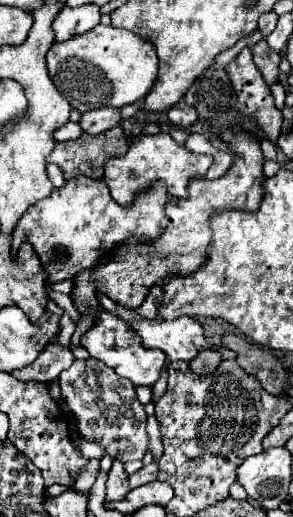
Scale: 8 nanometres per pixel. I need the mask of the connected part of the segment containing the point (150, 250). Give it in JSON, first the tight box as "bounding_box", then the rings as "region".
{"bounding_box":[72,129,262,315],"region":[[[222,129],[220,131],[222,139],[228,141],[232,145],[232,151],[236,153],[234,157],[234,165],[228,169],[228,173],[216,181],[206,181],[206,179],[192,179],[188,185],[188,197],[186,199],[168,199],[166,201],[166,215],[168,215],[168,225],[162,233],[162,237],[158,237],[152,243],[138,243],[138,241],[128,241],[120,247],[116,247],[106,259],[102,259],[94,269],[86,269],[82,273],[78,273],[74,277],[74,291],[72,291],[72,301],[74,307],[78,309],[80,315],[84,315],[90,307],[98,311],[102,311],[102,305],[98,301],[98,293],[106,293],[108,297],[116,297],[116,303],[126,305],[126,309],[138,309],[142,305],[142,301],[146,299],[146,293],[150,291],[150,287],[156,284],[162,284],[164,278],[170,275],[191,275],[196,272],[202,263],[206,261],[206,249],[210,243],[210,227],[208,227],[208,217],[218,211],[218,209],[258,209],[258,201],[262,201],[262,151],[260,151],[260,143],[242,131],[228,131]]]}

